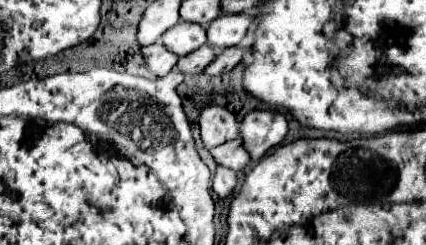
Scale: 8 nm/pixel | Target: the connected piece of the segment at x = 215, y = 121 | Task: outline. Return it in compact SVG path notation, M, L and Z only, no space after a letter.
M220 105L204 107L200 111L198 125L202 131L202 141L208 149L238 137L238 121L234 113L230 113L226 107Z

